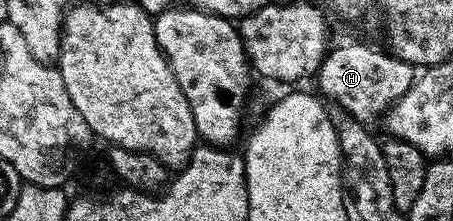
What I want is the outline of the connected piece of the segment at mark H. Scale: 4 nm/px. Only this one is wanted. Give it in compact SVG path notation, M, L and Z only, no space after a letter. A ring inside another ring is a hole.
M345 43L342 47L334 46L315 76L315 82L321 86L320 94L338 103L344 114L350 119L357 120L365 125L368 119L384 116L393 103L407 93L413 84L415 68L409 63L404 63L388 50L376 51L365 43Z

